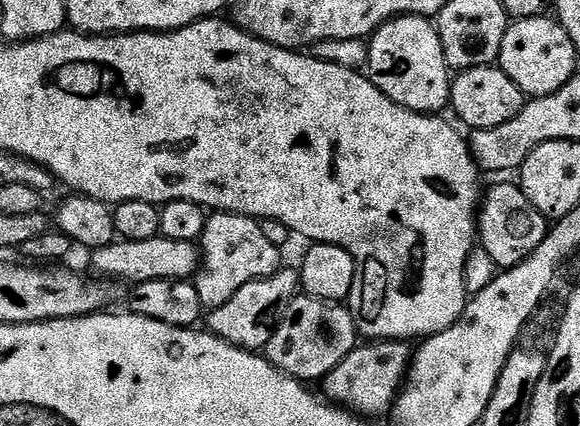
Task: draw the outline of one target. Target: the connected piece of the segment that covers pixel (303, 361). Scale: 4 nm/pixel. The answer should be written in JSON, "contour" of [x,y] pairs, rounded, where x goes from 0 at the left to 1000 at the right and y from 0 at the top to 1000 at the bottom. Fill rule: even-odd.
{"contour":[[[516,692],[490,730],[484,758],[476,768],[469,796],[462,796],[455,836],[484,873],[512,894],[553,897],[600,833],[617,817],[621,784],[602,723],[588,707],[555,707],[548,697]]]}

